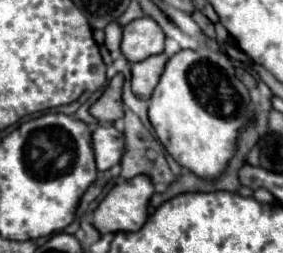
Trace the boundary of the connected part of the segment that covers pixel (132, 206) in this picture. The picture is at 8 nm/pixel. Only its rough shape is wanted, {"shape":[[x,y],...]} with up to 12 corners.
{"shape":[[147,175],[115,185],[93,213],[101,235],[139,231],[155,193]]}

